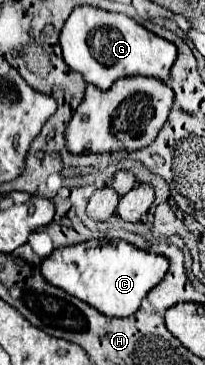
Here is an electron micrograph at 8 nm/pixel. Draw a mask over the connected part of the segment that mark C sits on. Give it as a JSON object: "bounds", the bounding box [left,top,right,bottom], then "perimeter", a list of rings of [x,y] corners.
{"bounds":[41,240,169,316],"perimeter":[[[87,240],[73,246],[55,248],[41,262],[43,278],[65,292],[85,300],[105,316],[131,316],[141,300],[167,272],[169,260],[135,248],[125,240]]]}

